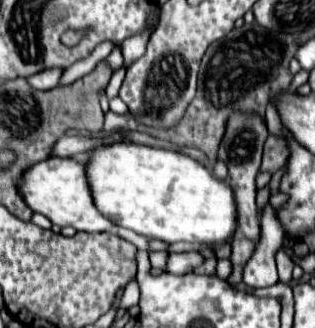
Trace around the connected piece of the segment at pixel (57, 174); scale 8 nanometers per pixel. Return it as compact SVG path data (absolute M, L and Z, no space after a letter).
M48 157L46 161L40 161L34 167L22 171L18 179L18 193L32 209L32 213L42 213L58 227L74 227L76 231L86 231L86 233L100 233L114 229L114 223L102 217L94 207L94 203L90 201L90 189L86 183L84 165L74 159Z

